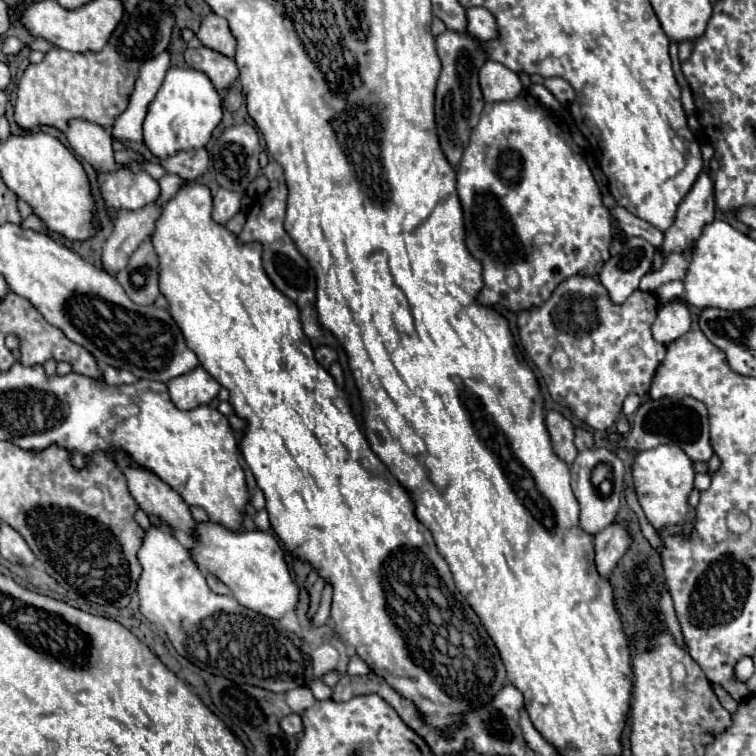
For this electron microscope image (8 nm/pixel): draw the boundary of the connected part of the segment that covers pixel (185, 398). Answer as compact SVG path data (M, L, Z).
M196 367L194 371L170 379L168 383L170 399L180 409L192 409L198 405L208 405L216 399L220 383L204 371L204 367Z

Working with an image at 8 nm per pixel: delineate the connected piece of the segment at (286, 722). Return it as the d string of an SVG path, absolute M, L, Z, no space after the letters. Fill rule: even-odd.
M290 713L288 717L284 717L284 719L280 721L280 727L282 727L282 731L284 731L286 735L298 735L298 733L304 729L302 717L300 717L298 713Z

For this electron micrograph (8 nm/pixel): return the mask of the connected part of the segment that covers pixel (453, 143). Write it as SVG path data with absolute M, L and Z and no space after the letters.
M444 31L436 37L436 51L442 61L442 73L436 87L436 127L440 147L448 159L448 163L458 169L464 147L468 147L468 139L472 129L478 123L482 113L482 93L478 85L478 69L484 65L486 55L478 49L478 39L454 31Z

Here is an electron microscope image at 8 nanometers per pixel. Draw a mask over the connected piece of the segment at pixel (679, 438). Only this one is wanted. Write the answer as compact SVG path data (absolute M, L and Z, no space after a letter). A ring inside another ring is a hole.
M684 397L684 399L660 399L660 401L644 401L638 411L634 413L634 421L632 421L632 433L628 435L628 445L638 449L638 451L646 451L664 443L676 443L684 449L684 453L692 459L692 461L708 461L712 457L712 447L710 447L710 439L708 439L708 413L706 407L692 399L692 397Z

